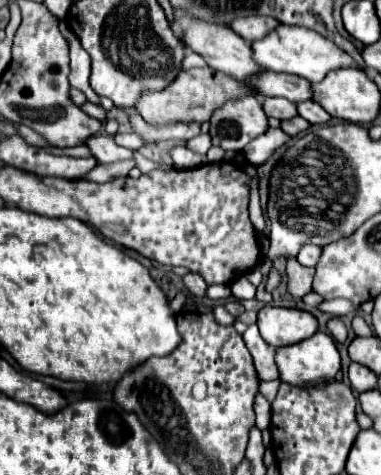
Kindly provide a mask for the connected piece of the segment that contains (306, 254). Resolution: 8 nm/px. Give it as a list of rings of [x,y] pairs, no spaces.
[[[304,245],[304,247],[300,249],[300,253],[298,253],[296,259],[298,259],[302,265],[306,265],[306,267],[314,267],[316,261],[318,261],[318,257],[320,257],[320,253],[322,253],[320,247],[316,247],[316,245]]]

